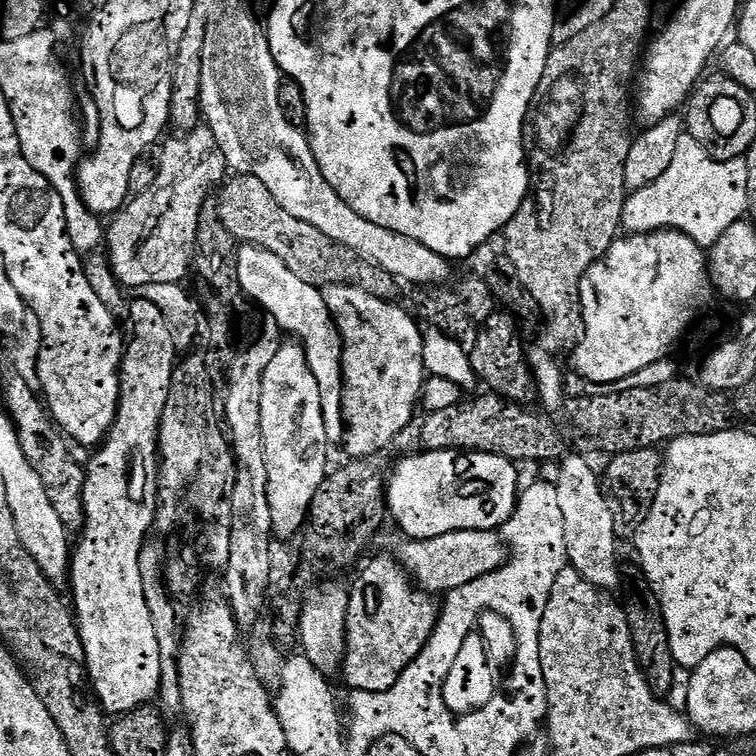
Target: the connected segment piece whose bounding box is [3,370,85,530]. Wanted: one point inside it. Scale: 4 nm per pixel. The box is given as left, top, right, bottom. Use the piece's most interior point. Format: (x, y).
(46, 449)

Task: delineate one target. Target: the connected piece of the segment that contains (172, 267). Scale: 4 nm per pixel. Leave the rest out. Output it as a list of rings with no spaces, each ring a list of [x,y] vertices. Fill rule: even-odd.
[[[207,126],[185,132],[176,139],[180,140],[163,141],[164,161],[159,161],[154,186],[150,186],[146,194],[132,196],[115,213],[113,224],[109,223],[106,228],[108,261],[117,279],[128,290],[139,290],[150,283],[185,283],[194,264],[202,206],[225,183],[230,172]]]

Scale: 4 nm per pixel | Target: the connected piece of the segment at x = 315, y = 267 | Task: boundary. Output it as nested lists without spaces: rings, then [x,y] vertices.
[[[233,175],[219,189],[218,207],[220,217],[226,222],[226,230],[234,234],[237,242],[241,245],[253,244],[262,250],[270,250],[270,254],[278,254],[278,258],[282,258],[282,262],[286,262],[286,266],[290,266],[302,282],[317,286],[354,286],[358,290],[366,290],[366,294],[391,301],[397,299],[396,295],[402,289],[401,281],[386,274],[382,266],[374,266],[374,262],[362,258],[362,254],[350,250],[350,246],[342,246],[342,242],[326,238],[326,234],[322,234],[322,230],[314,230],[310,222],[302,222],[302,218],[294,218],[294,214],[282,210],[274,194],[270,194],[258,178]]]

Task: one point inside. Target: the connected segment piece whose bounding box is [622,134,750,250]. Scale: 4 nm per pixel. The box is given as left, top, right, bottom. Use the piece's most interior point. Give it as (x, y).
(699, 196)

